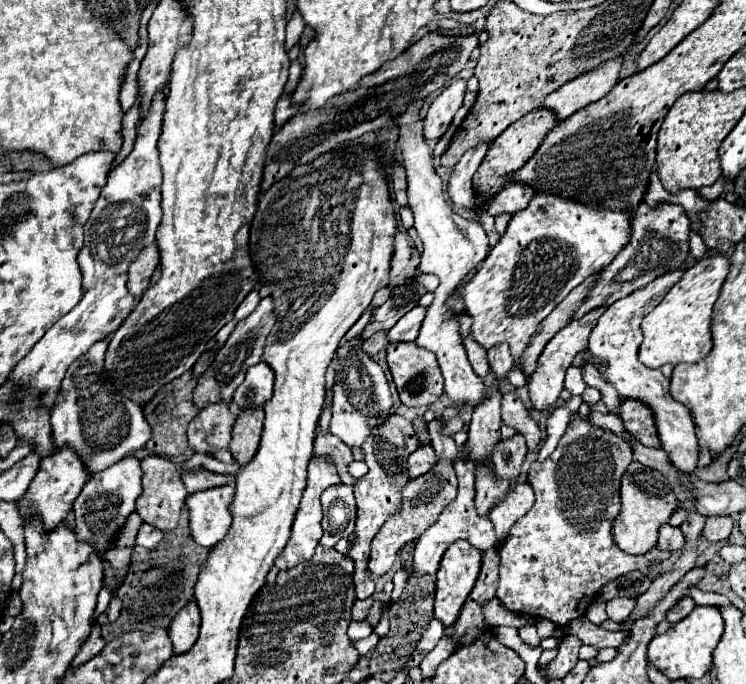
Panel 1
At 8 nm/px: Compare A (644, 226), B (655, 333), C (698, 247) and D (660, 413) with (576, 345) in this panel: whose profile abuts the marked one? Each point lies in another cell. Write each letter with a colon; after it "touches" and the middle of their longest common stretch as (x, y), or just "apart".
A: touches (589, 311)
B: apart
C: apart
D: touches (594, 326)

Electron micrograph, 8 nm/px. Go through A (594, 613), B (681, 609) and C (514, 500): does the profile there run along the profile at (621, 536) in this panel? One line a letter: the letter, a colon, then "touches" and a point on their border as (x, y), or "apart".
A: apart
B: apart
C: apart

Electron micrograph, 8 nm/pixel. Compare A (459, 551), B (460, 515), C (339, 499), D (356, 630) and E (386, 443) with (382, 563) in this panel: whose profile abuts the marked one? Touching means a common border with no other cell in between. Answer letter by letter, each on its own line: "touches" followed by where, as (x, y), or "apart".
A: apart
B: touches (449, 503)
C: apart
D: apart
E: touches (382, 525)

